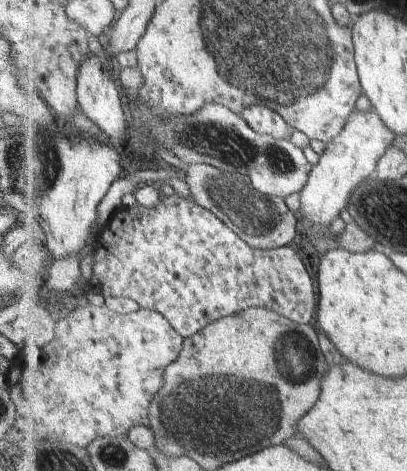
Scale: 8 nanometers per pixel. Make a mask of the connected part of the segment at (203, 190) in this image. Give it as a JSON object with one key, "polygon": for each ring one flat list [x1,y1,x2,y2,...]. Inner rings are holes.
{"polygon":[[195,164,187,169,187,182,193,190,193,195,197,202,205,208,209,208,217,218,225,220,225,224,233,224,233,230,241,232,239,236,245,236,249,244,257,244,257,248,281,248,291,244,299,230,297,224,301,224,299,210,293,212,285,204,285,198,281,196,267,196,259,192,253,185,249,176,237,173,223,172,214,166]]}

